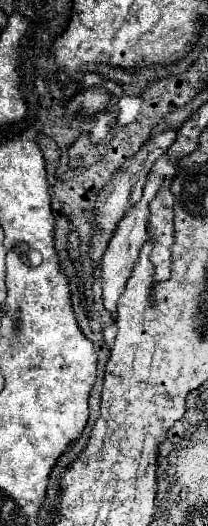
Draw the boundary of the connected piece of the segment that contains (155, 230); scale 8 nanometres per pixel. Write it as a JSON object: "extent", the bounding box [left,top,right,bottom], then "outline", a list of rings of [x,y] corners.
{"extent":[148,179,174,283],"outline":[[[164,179],[156,197],[150,201],[150,217],[148,217],[148,239],[152,241],[150,261],[154,265],[154,283],[170,279],[170,247],[174,243],[174,227],[172,227],[172,205],[174,195],[170,193],[172,179]]]}

